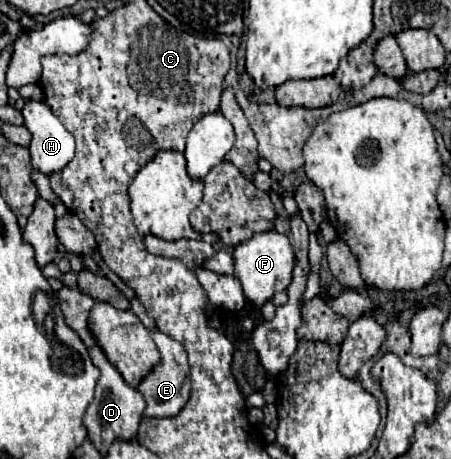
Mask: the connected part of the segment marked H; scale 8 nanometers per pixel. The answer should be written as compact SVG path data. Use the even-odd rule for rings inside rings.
M25 101L23 107L25 127L31 131L31 163L37 171L51 175L53 171L61 171L75 155L75 139L73 135L63 127L63 123L53 115L53 111L43 101Z

